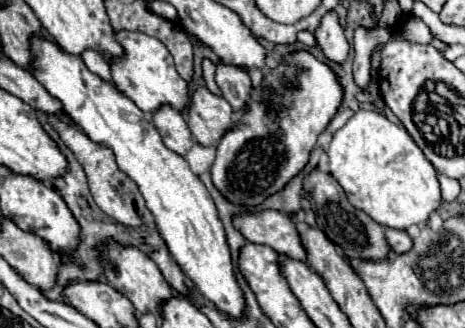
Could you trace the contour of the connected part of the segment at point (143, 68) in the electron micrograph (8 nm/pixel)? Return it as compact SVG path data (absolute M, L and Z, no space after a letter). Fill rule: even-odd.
M115 30L115 34L117 34L117 42L121 42L121 48L125 50L125 54L117 58L117 62L109 62L115 86L127 98L131 98L143 112L153 112L161 104L171 104L177 110L185 108L189 100L189 88L187 82L177 74L173 58L165 48L165 44L141 32Z

